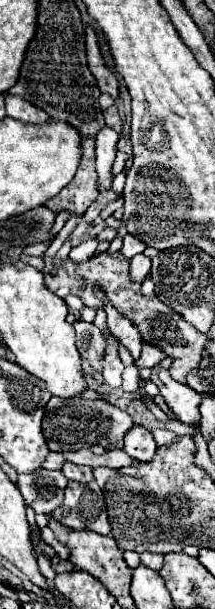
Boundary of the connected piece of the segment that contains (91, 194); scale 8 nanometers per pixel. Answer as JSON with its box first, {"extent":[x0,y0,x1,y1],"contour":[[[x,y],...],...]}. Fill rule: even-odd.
{"extent":[46,135,98,213],"contour":[[[82,135],[80,151],[82,151],[82,157],[80,157],[80,165],[78,165],[74,179],[64,187],[64,191],[60,191],[56,197],[46,201],[46,207],[52,209],[54,213],[58,213],[60,209],[68,209],[70,213],[84,213],[98,199],[98,177],[94,171],[94,139]]]}

